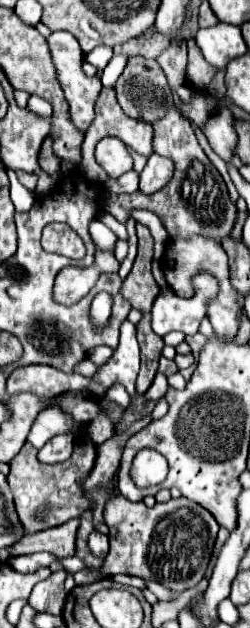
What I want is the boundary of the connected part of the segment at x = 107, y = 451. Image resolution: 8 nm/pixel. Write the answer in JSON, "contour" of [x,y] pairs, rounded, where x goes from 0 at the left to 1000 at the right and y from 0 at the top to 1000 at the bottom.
{"contour":[[[592,664],[568,667],[568,670],[544,670],[496,693],[456,693],[456,696],[432,699],[424,705],[392,709],[384,740],[376,740],[360,760],[352,760],[344,769],[336,769],[336,779],[344,779],[344,782],[360,782],[360,779],[376,779],[376,775],[392,775],[392,772],[408,772],[408,769],[432,769],[432,766],[456,760],[456,753],[464,753],[464,747],[472,747],[472,740],[480,740],[480,725],[488,725],[488,712],[496,712],[496,705],[504,705],[504,699],[512,699],[528,689],[560,686],[560,680],[576,680],[584,674],[600,674]]]}

